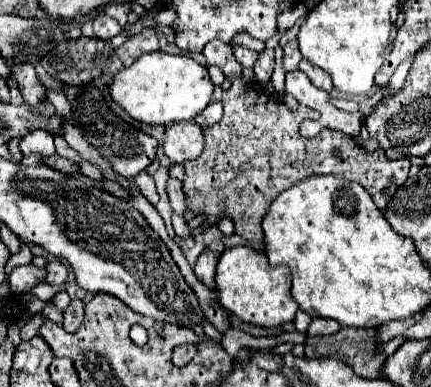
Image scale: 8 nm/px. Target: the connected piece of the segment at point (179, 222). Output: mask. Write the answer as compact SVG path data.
M174 213L174 215L172 215L172 225L174 225L174 231L176 231L178 237L184 239L184 237L190 235L190 227L188 227L188 223L186 223L186 219L184 219L182 215Z

